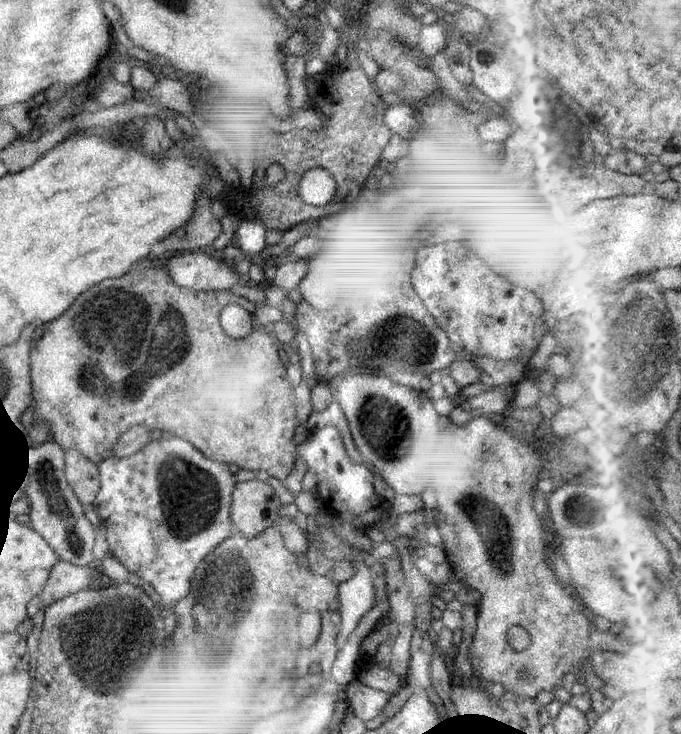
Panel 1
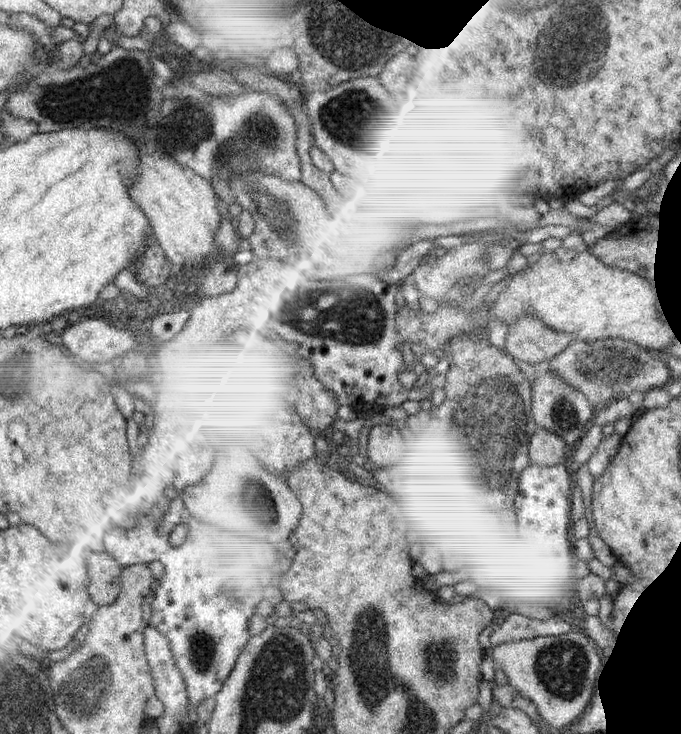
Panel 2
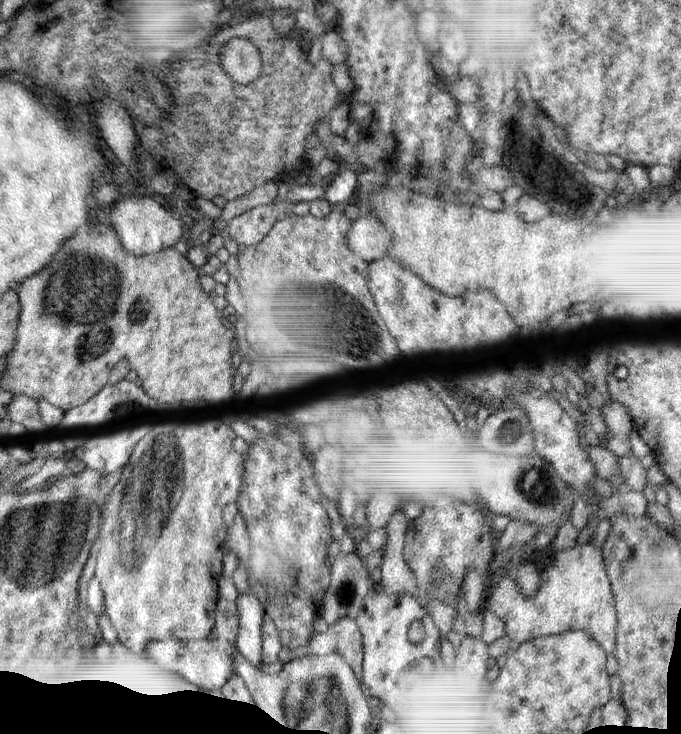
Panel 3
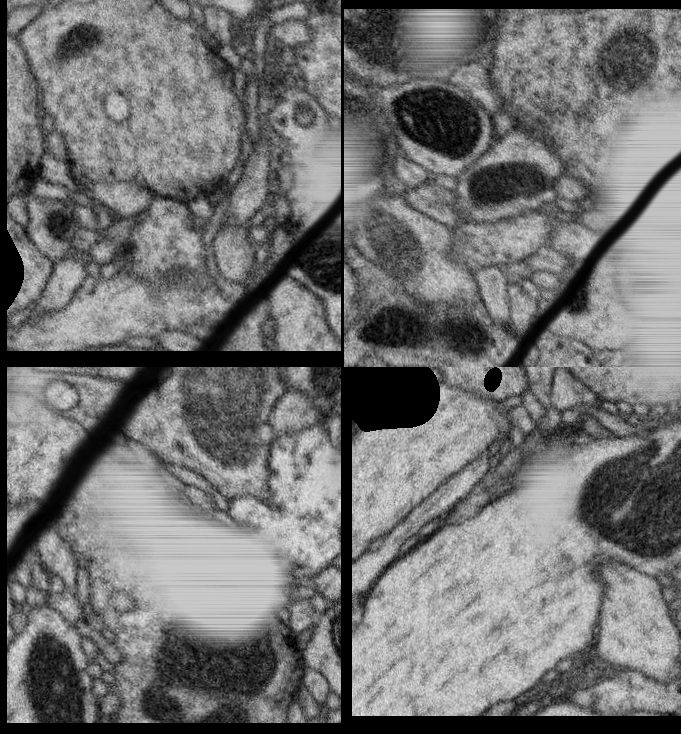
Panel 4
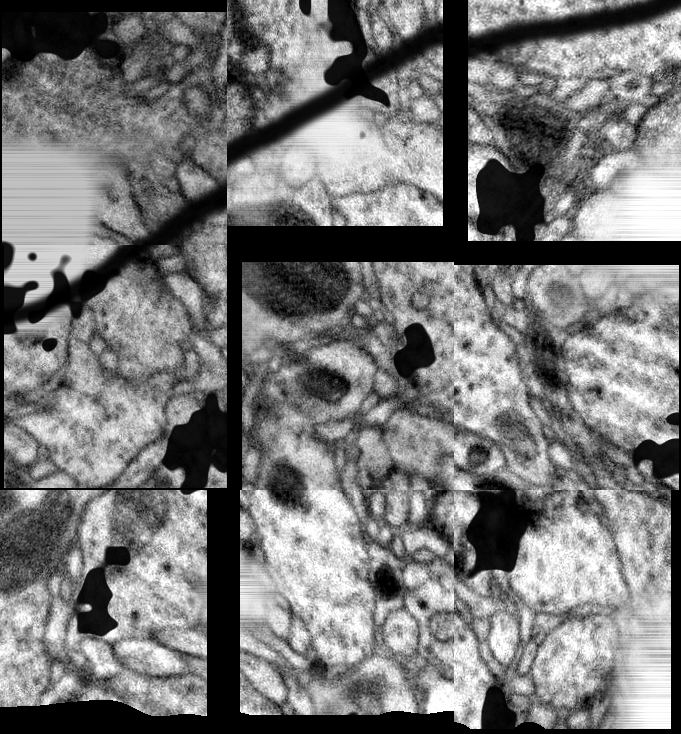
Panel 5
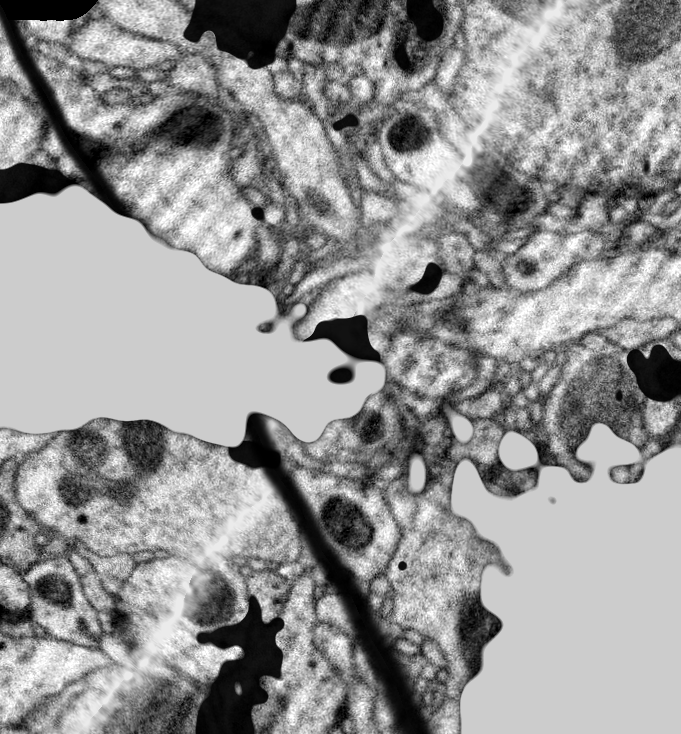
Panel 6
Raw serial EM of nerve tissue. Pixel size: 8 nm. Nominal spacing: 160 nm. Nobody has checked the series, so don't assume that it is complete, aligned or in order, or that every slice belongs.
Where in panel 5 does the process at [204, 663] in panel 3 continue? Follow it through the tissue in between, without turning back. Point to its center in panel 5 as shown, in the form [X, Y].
[144, 656]

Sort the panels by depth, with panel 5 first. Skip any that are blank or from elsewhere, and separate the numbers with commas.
5, 3, 1, 6, 2, 4

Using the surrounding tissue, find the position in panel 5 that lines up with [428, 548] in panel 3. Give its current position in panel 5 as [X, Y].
[452, 520]

